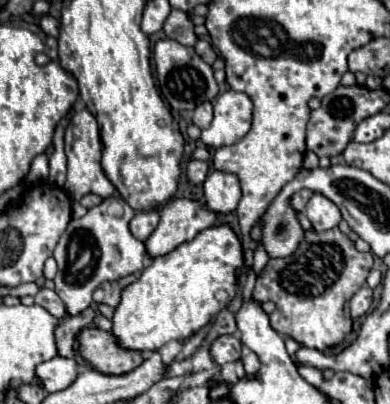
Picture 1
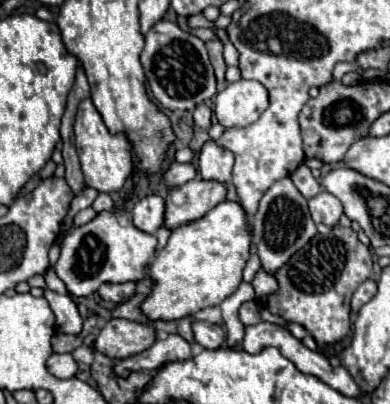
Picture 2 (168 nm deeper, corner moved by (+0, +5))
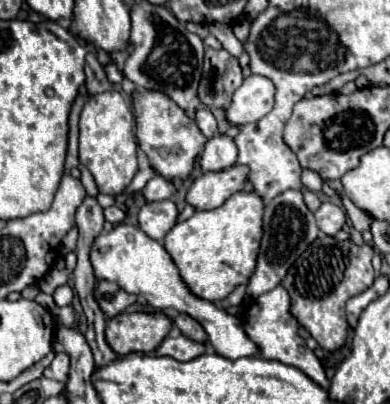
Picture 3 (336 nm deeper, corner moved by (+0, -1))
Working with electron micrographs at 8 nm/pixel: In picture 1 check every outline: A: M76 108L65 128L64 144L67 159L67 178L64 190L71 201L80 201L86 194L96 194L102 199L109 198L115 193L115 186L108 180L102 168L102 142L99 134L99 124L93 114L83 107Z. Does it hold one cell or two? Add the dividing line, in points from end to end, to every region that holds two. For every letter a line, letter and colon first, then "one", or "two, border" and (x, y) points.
A: one

